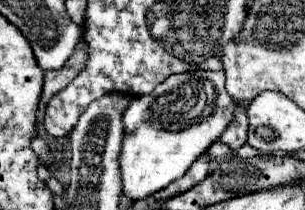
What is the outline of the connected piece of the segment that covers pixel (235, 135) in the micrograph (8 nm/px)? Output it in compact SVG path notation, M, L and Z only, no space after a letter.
M243 103L237 105L235 121L221 135L221 143L225 143L233 153L247 143L247 115L245 115L245 105Z

